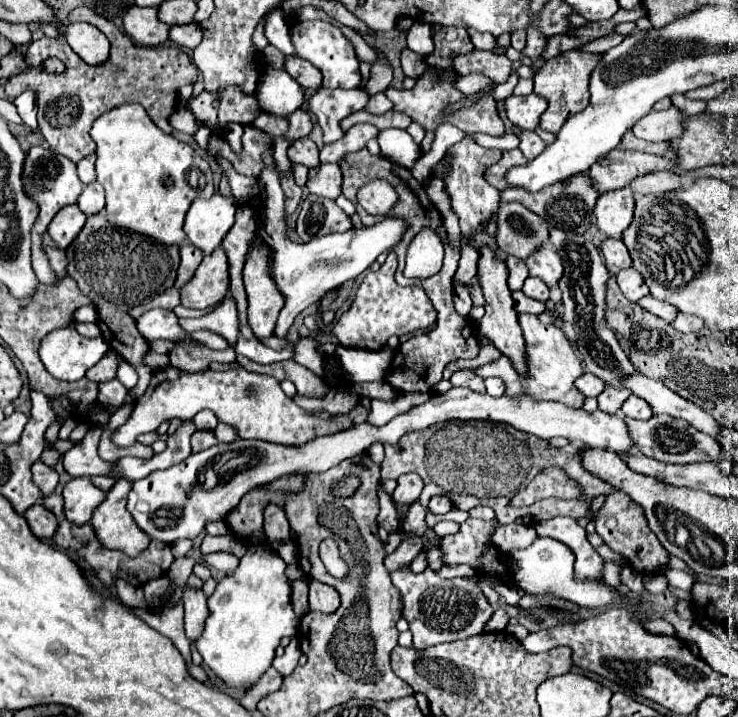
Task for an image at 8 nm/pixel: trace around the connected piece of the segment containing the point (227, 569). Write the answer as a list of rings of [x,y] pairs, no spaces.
[[[211,553],[211,555],[203,555],[203,561],[209,567],[215,567],[223,573],[233,573],[235,567],[239,565],[239,559],[233,553]]]

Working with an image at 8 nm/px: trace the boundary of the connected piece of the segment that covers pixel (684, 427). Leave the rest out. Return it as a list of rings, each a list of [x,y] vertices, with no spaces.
[[[653,415],[647,421],[625,419],[627,429],[631,433],[633,447],[637,447],[643,455],[653,457],[663,463],[701,463],[701,461],[717,461],[721,457],[721,445],[711,435],[699,433],[695,427],[687,425],[683,419],[675,419],[671,415]]]

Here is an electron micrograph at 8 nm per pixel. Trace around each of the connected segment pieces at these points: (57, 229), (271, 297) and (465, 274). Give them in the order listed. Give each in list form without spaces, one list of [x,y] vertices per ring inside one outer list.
[[[67,205],[63,207],[53,221],[49,223],[49,235],[57,243],[59,249],[67,249],[71,241],[79,235],[79,231],[85,225],[85,215],[77,209],[77,205]]]
[[[253,245],[245,259],[243,283],[247,291],[247,323],[253,335],[263,341],[273,337],[275,321],[285,305],[283,295],[277,291],[269,273],[269,249],[265,245]]]
[[[461,236],[461,256],[455,278],[464,286],[467,286],[471,279],[477,275],[478,253],[469,244],[470,236]]]

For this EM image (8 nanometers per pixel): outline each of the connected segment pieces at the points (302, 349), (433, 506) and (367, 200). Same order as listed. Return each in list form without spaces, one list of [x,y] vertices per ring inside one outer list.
[[[301,339],[295,345],[295,361],[323,377],[323,357],[319,355],[317,343],[313,339]]]
[[[443,495],[431,497],[431,501],[429,501],[429,511],[435,513],[435,515],[443,515],[443,513],[447,513],[447,511],[451,511],[451,509],[453,509],[451,501],[449,501],[447,497],[443,497]]]
[[[375,179],[359,189],[357,201],[369,215],[387,215],[397,205],[399,199],[391,183]]]

